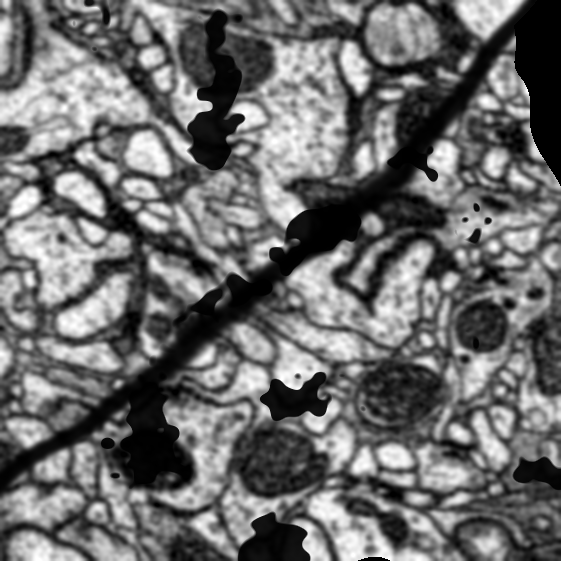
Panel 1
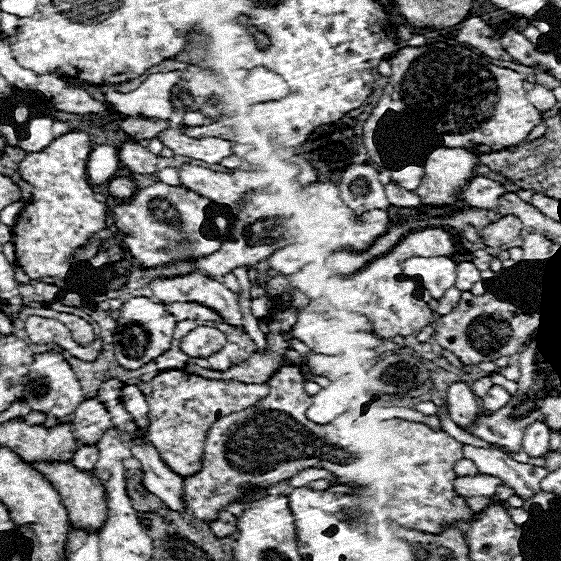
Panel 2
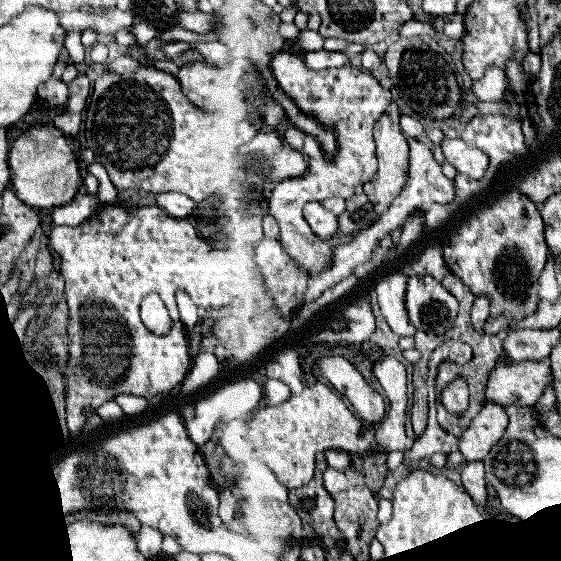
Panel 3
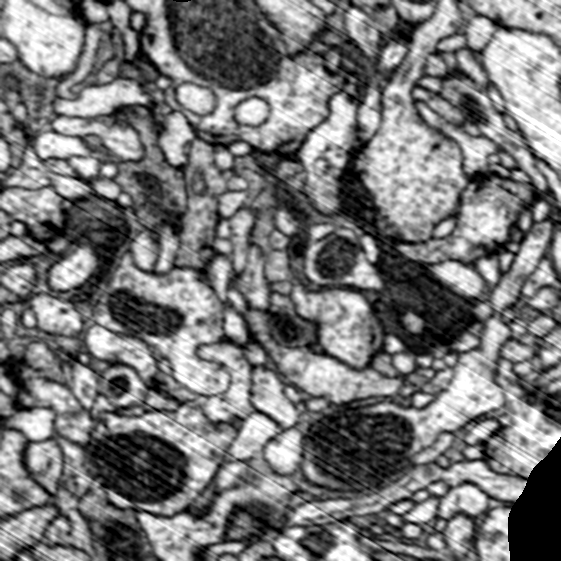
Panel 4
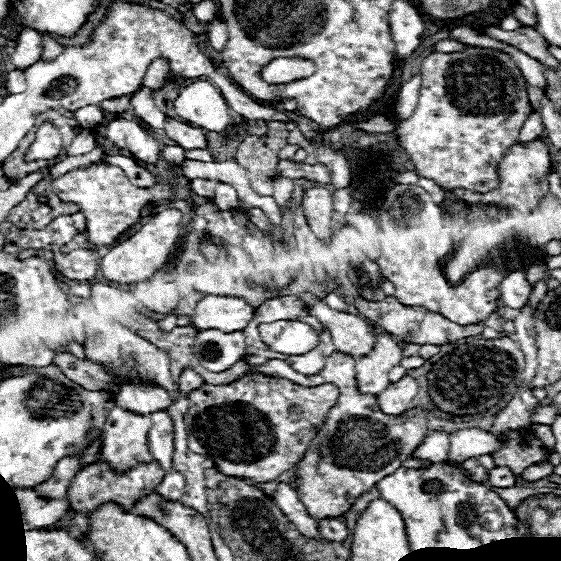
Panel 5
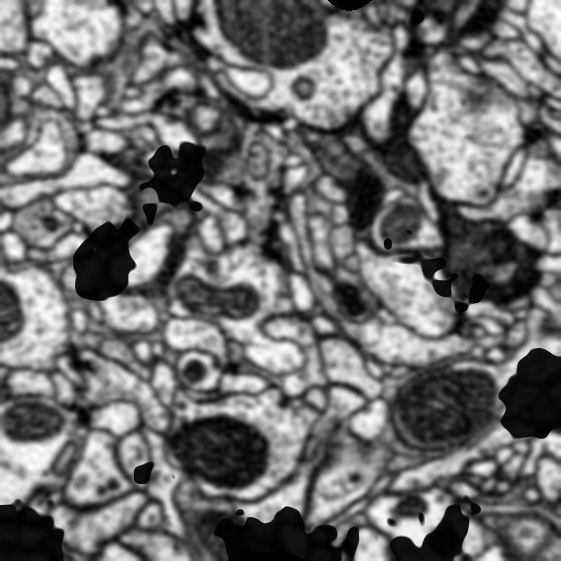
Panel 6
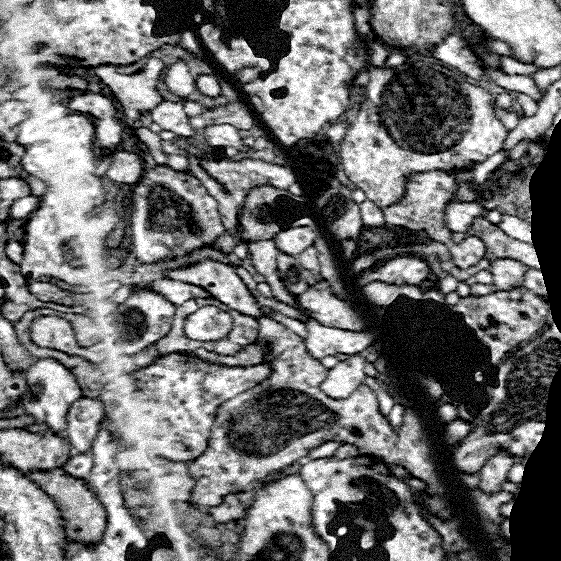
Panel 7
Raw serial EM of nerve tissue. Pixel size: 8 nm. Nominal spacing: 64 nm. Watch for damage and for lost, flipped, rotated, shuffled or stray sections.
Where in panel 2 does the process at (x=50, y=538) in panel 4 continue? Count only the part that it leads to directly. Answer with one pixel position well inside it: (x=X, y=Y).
(x=85, y=459)

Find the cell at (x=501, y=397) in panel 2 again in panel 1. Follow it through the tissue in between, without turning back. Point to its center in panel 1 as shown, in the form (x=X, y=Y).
(x=503, y=418)

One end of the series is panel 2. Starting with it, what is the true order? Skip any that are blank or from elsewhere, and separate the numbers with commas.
2, 7, 3, 1, 5, 6, 4

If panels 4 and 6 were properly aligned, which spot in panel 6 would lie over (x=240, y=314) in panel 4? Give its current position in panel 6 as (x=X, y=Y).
(x=310, y=291)

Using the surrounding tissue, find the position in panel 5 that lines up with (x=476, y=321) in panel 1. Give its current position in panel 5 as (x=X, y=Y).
(x=559, y=306)

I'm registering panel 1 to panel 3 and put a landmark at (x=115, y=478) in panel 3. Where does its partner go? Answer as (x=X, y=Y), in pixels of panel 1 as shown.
(x=42, y=62)

